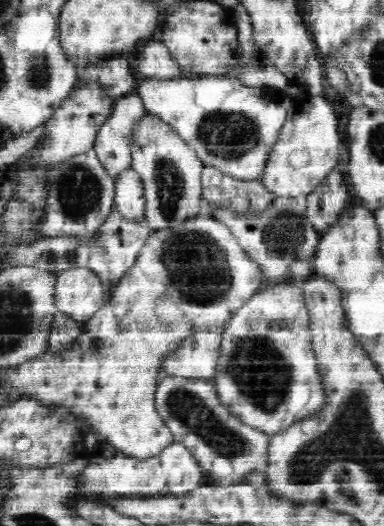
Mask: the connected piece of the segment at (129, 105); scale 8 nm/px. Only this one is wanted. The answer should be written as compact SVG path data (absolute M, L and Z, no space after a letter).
M137 92L126 94L117 101L111 116L98 132L93 149L114 182L122 170L132 167L130 131L145 111Z

